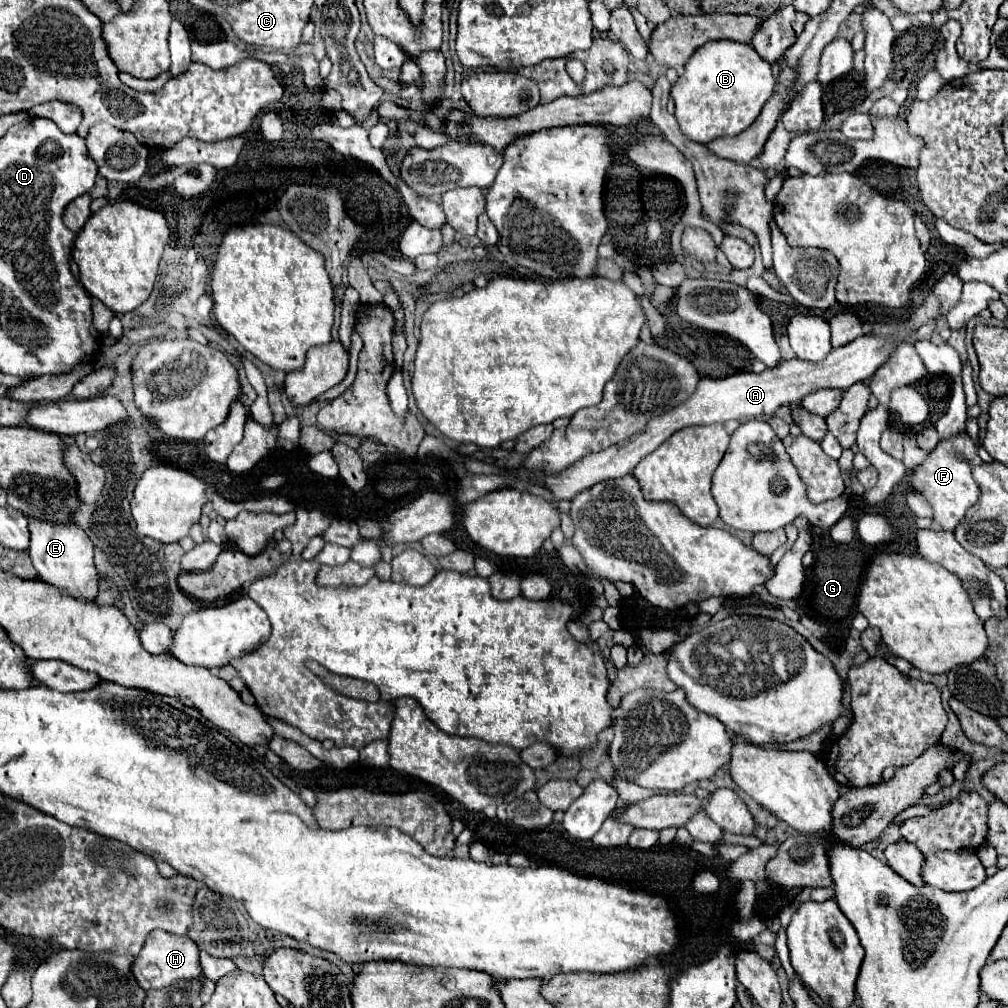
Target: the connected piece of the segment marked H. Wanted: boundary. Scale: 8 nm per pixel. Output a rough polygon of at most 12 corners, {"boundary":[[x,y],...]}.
{"boundary":[[153,930],[133,974],[145,990],[201,974],[189,936]]}

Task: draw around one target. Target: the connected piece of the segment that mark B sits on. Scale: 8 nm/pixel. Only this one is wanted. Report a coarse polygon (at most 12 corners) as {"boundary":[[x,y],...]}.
{"boundary":[[751,44],[697,48],[671,88],[689,140],[749,128],[775,76]]}

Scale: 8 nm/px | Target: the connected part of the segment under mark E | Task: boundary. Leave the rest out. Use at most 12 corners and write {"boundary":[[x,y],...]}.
{"boundary":[[29,518],[39,576],[95,598],[93,544],[73,522]]}

